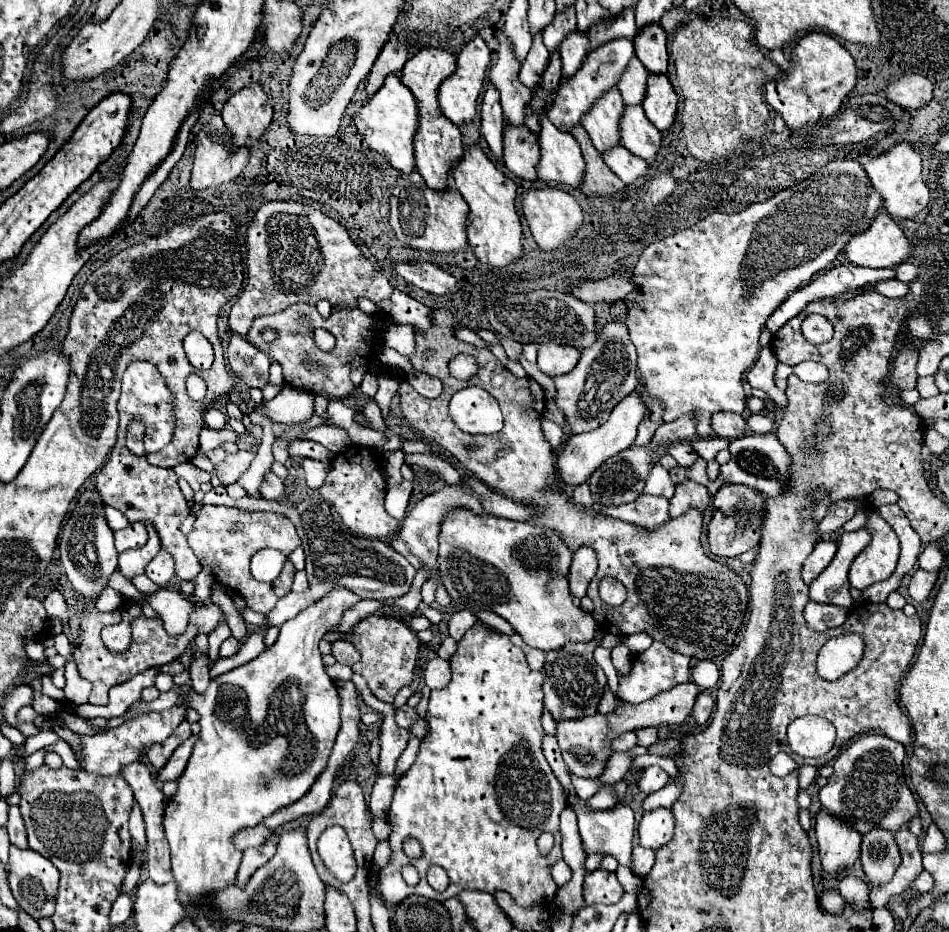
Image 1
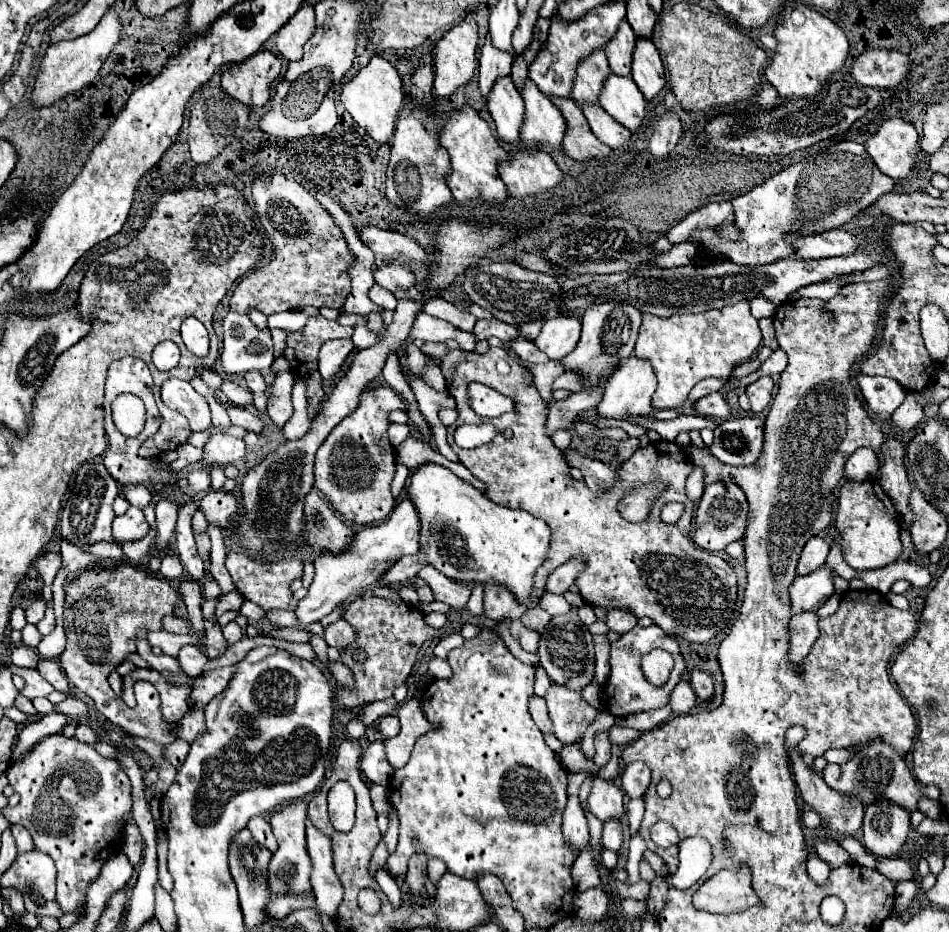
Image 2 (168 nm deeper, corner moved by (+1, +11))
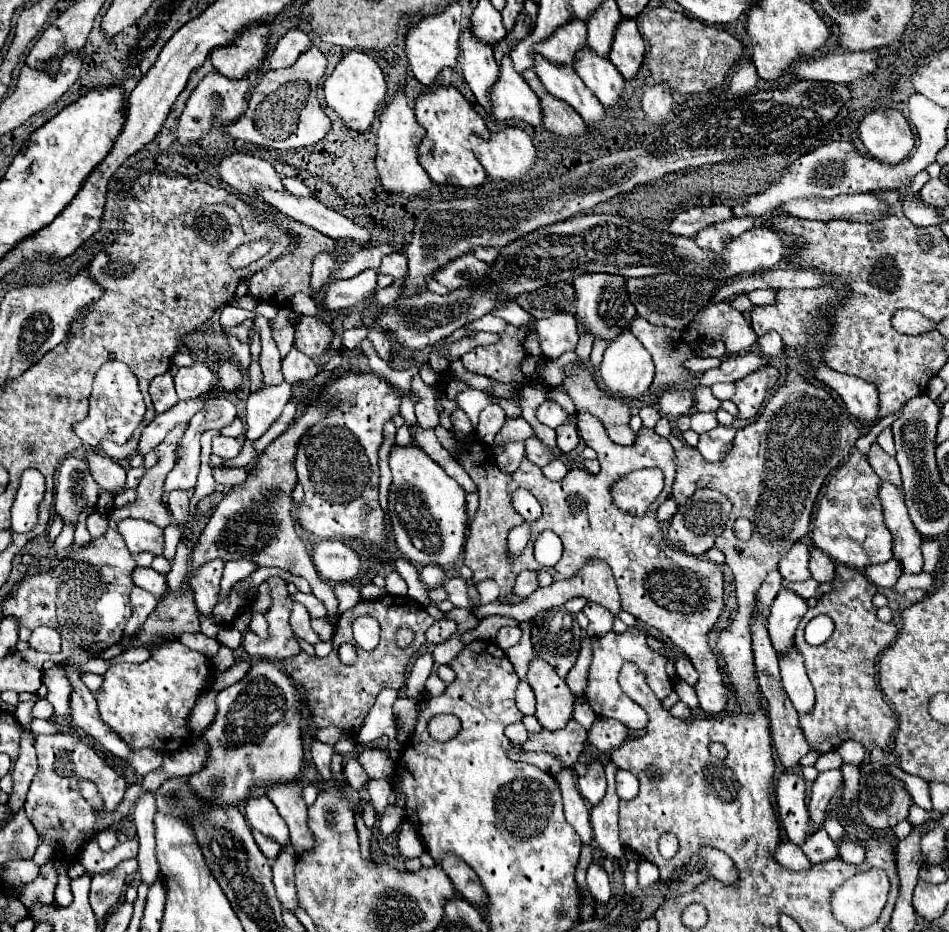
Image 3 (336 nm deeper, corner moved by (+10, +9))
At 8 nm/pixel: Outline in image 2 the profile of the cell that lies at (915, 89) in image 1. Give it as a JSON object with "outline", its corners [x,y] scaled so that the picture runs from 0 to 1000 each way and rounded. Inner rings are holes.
{"outline":[[[913,54],[898,73],[898,84],[919,94],[944,94],[957,86],[961,67],[944,54]]]}

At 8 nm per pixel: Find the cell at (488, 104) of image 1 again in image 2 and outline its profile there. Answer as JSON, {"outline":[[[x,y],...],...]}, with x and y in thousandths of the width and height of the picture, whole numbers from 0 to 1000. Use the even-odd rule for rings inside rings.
{"outline":[[[512,43],[506,56],[506,99],[508,105],[512,107],[518,92],[523,90],[525,84],[537,82],[537,73],[540,73],[540,60],[533,60],[531,56],[518,52],[518,45]]]}

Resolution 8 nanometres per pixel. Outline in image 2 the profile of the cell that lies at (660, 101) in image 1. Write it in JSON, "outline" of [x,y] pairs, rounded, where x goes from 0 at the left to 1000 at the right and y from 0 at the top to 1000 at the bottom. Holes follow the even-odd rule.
{"outline":[[[679,41],[670,43],[668,64],[666,64],[666,86],[670,88],[670,92],[674,94],[674,99],[683,109],[689,107],[702,92],[698,62],[687,43]]]}

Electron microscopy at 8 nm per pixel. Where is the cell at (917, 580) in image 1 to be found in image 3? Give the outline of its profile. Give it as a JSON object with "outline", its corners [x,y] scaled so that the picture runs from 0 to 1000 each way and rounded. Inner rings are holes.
{"outline":[[[937,601],[933,605],[920,605],[920,607],[914,607],[911,609],[911,616],[914,620],[918,620],[918,624],[924,629],[924,631],[941,631],[945,620],[949,618],[949,607],[945,601]]]}

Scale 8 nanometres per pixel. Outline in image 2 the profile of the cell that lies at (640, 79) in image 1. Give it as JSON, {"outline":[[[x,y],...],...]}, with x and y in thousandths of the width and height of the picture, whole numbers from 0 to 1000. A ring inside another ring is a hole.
{"outline":[[[658,21],[653,26],[653,34],[641,45],[641,52],[636,54],[643,67],[643,75],[651,82],[664,82],[666,79],[666,58],[670,52],[670,36],[666,34],[664,26]]]}

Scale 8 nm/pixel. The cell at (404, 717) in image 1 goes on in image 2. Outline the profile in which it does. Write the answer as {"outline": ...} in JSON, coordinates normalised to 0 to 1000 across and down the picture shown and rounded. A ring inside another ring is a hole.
{"outline":[[[409,749],[409,751],[403,751],[403,753],[394,753],[394,755],[384,758],[381,764],[379,764],[379,770],[384,773],[386,779],[390,779],[394,773],[398,773],[403,768],[409,768],[409,766],[415,766],[419,760],[421,760],[421,755],[415,749]]]}

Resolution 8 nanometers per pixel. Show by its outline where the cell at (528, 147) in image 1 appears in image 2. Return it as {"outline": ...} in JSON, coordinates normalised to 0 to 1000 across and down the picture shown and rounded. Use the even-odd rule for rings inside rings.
{"outline":[[[537,82],[525,86],[514,103],[514,118],[521,127],[525,148],[533,155],[548,152],[548,137],[552,133],[552,109]]]}

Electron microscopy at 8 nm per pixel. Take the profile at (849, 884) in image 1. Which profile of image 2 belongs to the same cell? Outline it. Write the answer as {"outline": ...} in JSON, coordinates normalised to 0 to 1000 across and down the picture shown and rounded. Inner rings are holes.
{"outline":[[[868,897],[862,899],[860,903],[860,916],[875,929],[875,931],[885,931],[891,927],[898,927],[898,918],[883,906],[883,901],[872,901]]]}

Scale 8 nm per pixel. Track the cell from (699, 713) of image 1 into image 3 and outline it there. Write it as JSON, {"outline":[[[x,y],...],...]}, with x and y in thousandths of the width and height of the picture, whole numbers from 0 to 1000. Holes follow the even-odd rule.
{"outline":[[[722,704],[713,706],[711,717],[713,717],[713,725],[715,725],[718,730],[722,730],[722,732],[728,734],[728,736],[734,734],[734,719],[732,719],[730,712],[726,710],[726,706],[722,706]]]}

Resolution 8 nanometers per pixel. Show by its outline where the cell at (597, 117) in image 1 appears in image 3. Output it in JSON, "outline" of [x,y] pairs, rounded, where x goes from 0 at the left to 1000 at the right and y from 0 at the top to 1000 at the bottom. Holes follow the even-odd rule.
{"outline":[[[604,19],[602,24],[595,24],[585,32],[576,43],[570,43],[564,47],[564,56],[572,58],[581,67],[591,69],[604,69],[606,56],[612,54],[619,47],[619,30],[616,24],[610,19]]]}

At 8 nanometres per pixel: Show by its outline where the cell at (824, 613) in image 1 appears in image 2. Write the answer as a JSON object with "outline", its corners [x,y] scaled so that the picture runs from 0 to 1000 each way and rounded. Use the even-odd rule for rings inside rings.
{"outline":[[[843,657],[832,665],[832,708],[837,715],[845,712],[845,706],[854,700],[854,693],[864,682],[860,657]]]}

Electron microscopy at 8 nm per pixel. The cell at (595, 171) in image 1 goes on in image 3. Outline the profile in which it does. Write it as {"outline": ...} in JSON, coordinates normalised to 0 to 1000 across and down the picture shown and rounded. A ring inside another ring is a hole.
{"outline":[[[560,73],[553,75],[551,84],[560,92],[560,97],[568,103],[570,120],[572,120],[572,135],[579,142],[583,142],[587,146],[595,146],[595,148],[606,148],[606,146],[610,146],[610,144],[616,142],[614,127],[597,109],[593,109],[593,107],[585,105],[583,101],[579,101],[570,92],[566,79]]]}

